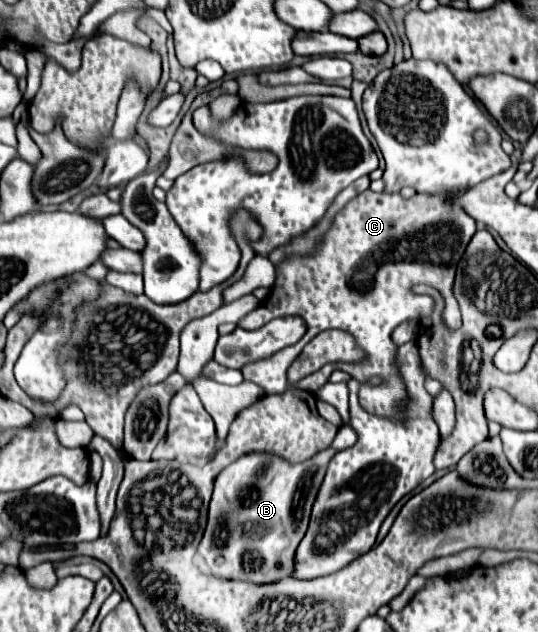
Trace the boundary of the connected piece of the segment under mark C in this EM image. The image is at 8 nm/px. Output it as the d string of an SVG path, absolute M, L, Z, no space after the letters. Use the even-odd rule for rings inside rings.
M463 188L461 192L455 190L451 194L439 194L439 196L427 196L427 194L415 194L413 198L403 198L401 194L377 194L371 190L361 192L357 198L353 198L333 220L331 230L325 234L323 238L323 246L317 250L317 254L313 258L291 258L287 262L283 262L281 266L277 266L277 280L267 296L267 304L259 304L257 310L249 312L243 320L241 320L241 328L245 330L257 330L261 326L265 326L267 322L275 320L275 318L283 318L283 316L299 316L305 320L307 324L307 332L305 336L293 344L287 346L279 352L275 352L273 356L261 358L257 362L247 364L245 368L241 368L241 374L245 380L255 382L257 386L261 386L265 390L265 394L283 394L291 388L285 372L289 370L289 366L293 364L293 360L301 354L303 346L319 332L329 330L329 328L339 328L345 330L349 334L355 336L355 340L363 346L363 350L367 352L367 360L365 362L349 362L349 364L327 364L321 370L317 370L313 376L303 378L301 382L293 384L301 390L307 392L317 392L331 376L333 370L345 370L349 372L353 378L357 378L359 382L363 382L363 408L369 414L377 414L395 422L405 422L405 410L411 402L409 394L407 394L407 386L403 382L403 378L399 376L399 368L397 368L397 346L391 340L391 332L407 322L407 320L423 320L427 318L433 308L435 308L435 300L431 296L417 296L411 294L407 290L407 286L413 284L429 284L433 288L437 288L443 296L445 296L445 322L451 328L459 328L461 326L461 312L459 312L459 304L457 298L453 294L453 280L455 280L455 272L457 272L457 264L461 260L461 256L465 254L465 248L469 244L469 240L475 234L475 220L457 204L457 200L467 192L469 188ZM371 376L381 376L383 384L379 386L369 386L365 384Z

